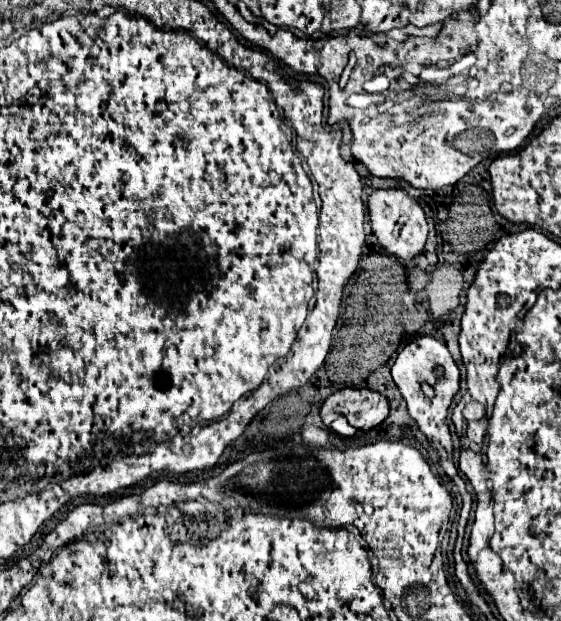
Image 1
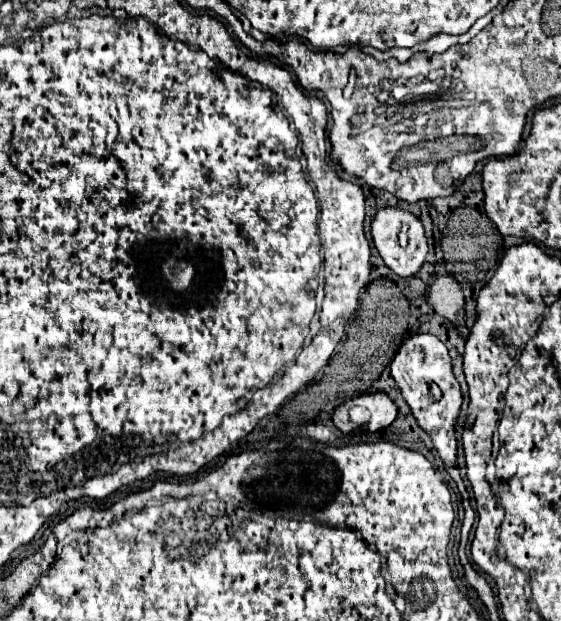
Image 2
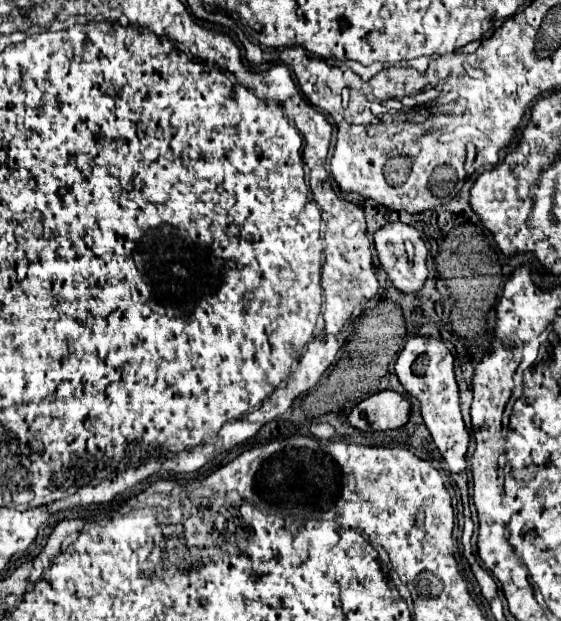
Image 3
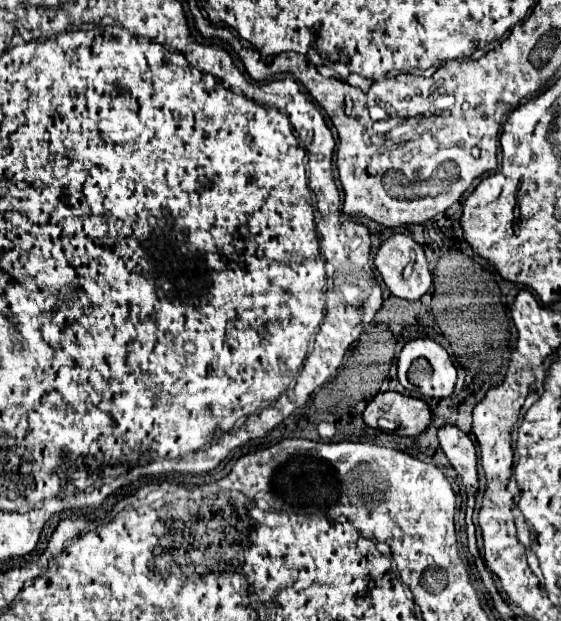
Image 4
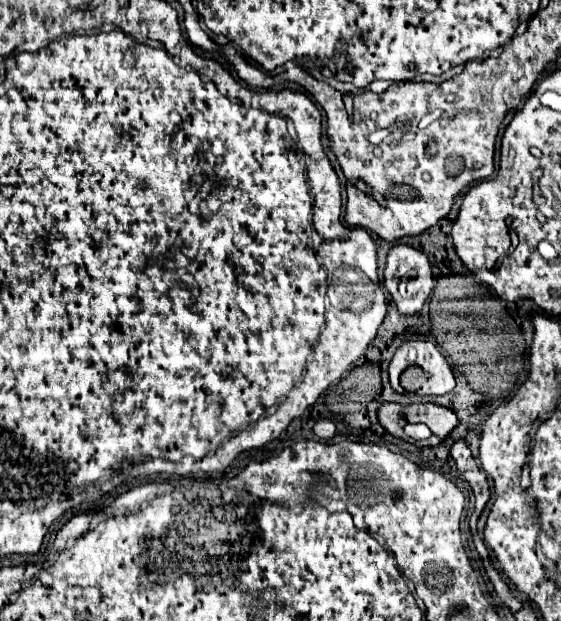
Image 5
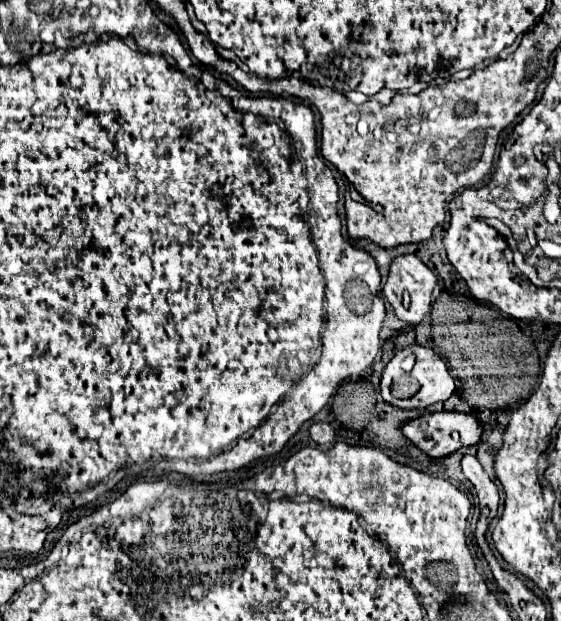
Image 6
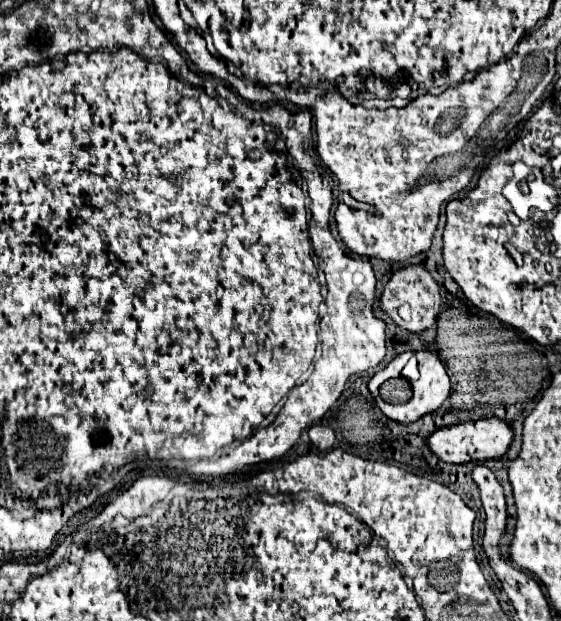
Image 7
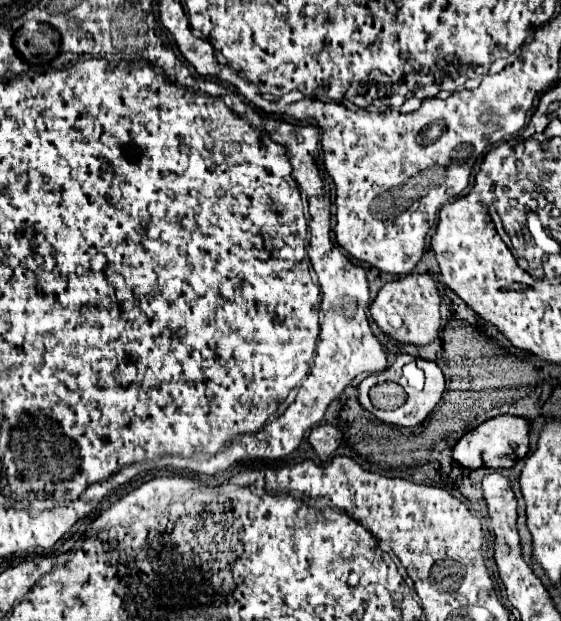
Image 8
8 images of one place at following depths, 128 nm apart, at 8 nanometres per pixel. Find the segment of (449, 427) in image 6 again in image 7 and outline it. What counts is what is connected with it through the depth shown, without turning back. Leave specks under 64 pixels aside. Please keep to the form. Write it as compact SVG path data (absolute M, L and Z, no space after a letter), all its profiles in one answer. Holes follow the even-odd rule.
M496 416L490 418L480 418L476 422L464 422L458 426L450 426L450 428L442 428L436 430L430 438L428 438L428 446L430 450L444 462L452 462L452 464L466 464L466 462L484 462L484 460L496 460L500 456L504 456L510 448L514 440L514 432L512 426L506 420L500 420Z

